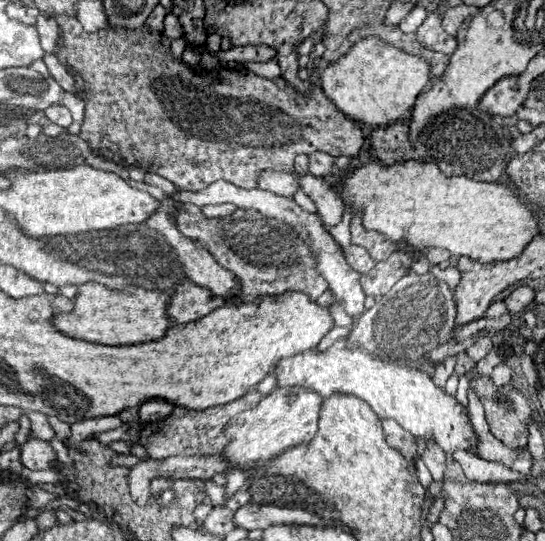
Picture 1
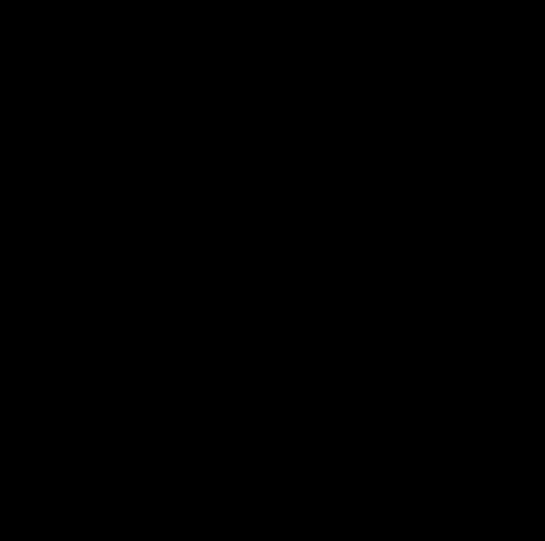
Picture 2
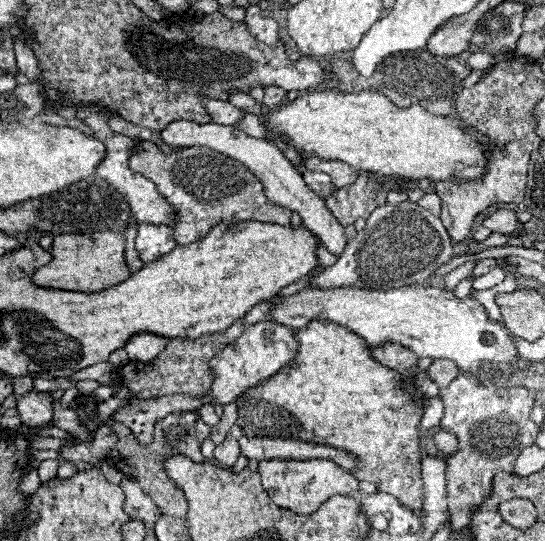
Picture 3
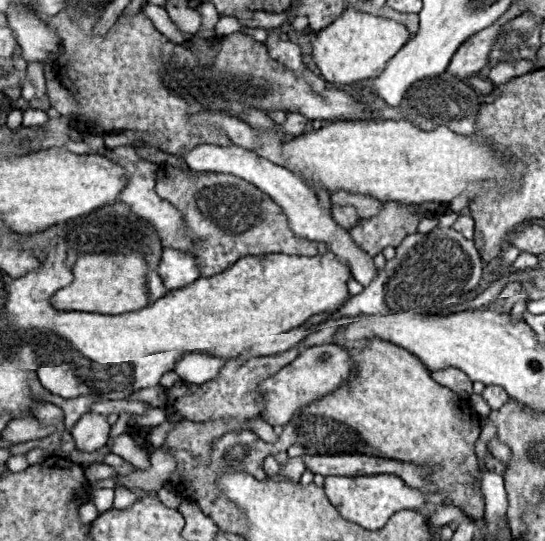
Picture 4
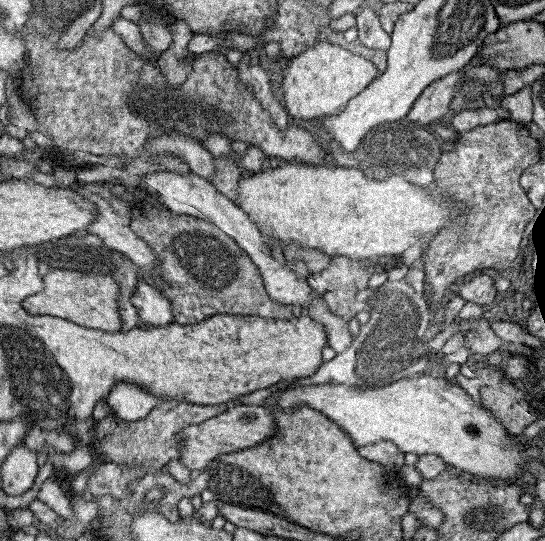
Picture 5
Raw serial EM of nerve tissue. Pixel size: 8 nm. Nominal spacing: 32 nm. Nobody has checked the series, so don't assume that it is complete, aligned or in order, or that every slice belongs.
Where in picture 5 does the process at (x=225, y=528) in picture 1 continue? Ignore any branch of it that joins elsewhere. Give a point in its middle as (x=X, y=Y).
(x=208, y=512)

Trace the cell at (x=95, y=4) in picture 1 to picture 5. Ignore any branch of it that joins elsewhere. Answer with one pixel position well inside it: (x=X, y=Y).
(x=11, y=8)

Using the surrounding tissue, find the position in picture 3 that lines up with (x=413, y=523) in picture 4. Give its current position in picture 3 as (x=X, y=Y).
(x=345, y=510)

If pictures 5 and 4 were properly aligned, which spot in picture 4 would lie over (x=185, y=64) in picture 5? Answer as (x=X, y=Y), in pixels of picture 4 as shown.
(x=215, y=45)

